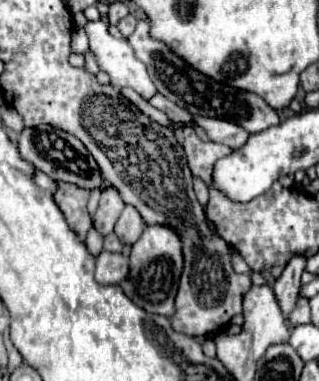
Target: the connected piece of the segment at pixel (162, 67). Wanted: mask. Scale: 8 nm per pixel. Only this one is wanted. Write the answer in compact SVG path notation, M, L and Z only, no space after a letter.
M148 19L138 21L136 31L128 37L128 43L132 45L136 57L146 63L148 75L154 81L158 93L168 97L172 103L178 107L190 111L192 115L202 115L202 117L218 117L218 119L228 119L238 123L250 133L260 133L262 129L268 129L272 125L280 123L278 113L258 95L242 89L234 89L226 83L214 81L212 77L206 77L204 73L192 69L182 57L178 57L166 43L156 41L150 37L150 23Z

